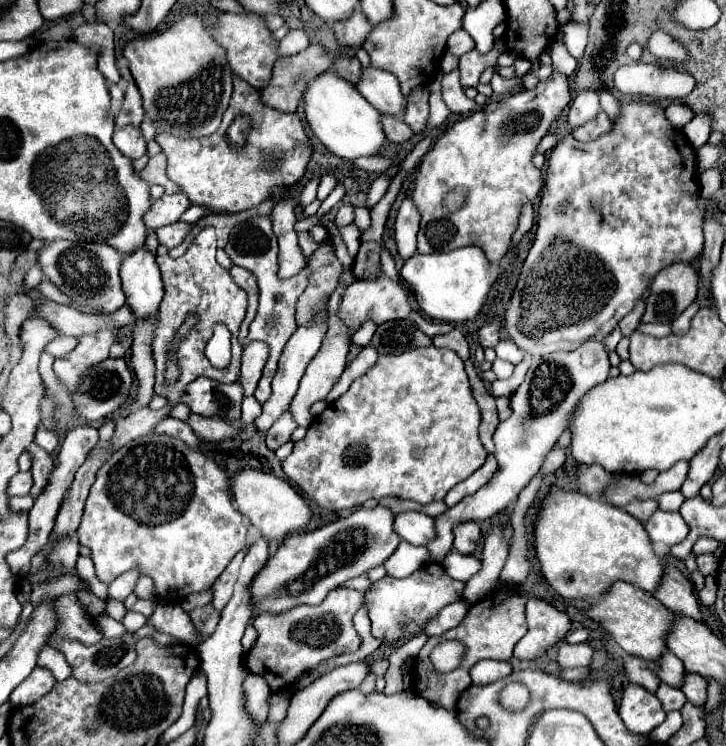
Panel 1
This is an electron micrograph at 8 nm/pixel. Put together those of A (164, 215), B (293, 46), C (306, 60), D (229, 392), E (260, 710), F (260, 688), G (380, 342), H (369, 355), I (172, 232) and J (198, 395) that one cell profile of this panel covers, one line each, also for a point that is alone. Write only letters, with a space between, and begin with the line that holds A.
A
B
C
D J
E F
G
H
I

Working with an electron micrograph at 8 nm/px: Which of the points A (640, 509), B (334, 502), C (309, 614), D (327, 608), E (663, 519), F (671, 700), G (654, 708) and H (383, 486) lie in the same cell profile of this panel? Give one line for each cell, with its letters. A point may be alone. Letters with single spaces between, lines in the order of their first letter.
A
B H
C D
E
F
G

